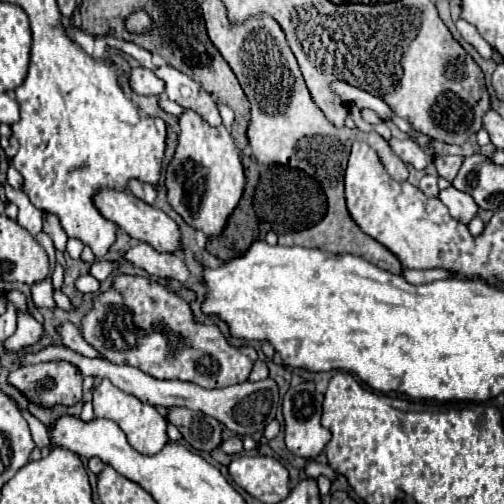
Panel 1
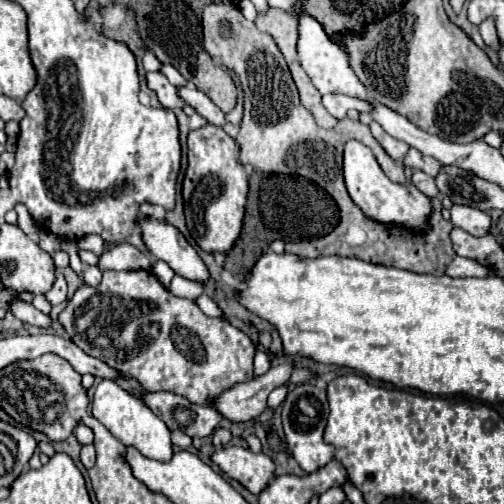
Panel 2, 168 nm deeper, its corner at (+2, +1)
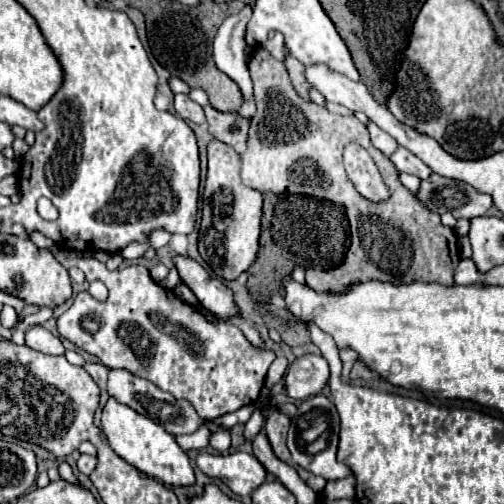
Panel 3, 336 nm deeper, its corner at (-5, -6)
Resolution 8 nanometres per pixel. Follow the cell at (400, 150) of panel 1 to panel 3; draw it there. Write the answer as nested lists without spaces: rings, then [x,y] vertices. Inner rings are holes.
[[[373,121],[367,123],[367,129],[369,129],[369,135],[371,135],[371,143],[379,151],[383,151],[385,155],[391,155],[391,151],[395,151],[397,143],[395,143],[395,139],[391,139],[391,135],[387,135],[385,131],[381,131]]]

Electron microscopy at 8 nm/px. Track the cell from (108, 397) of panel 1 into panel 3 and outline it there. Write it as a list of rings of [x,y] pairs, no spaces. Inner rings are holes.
[[[108,399],[105,409],[103,409],[103,417],[101,417],[101,429],[111,445],[111,449],[125,461],[131,461],[131,465],[135,465],[135,469],[143,471],[145,475],[169,485],[169,487],[189,487],[195,483],[195,473],[193,473],[193,465],[191,459],[187,457],[187,453],[175,443],[175,439],[157,423],[151,421],[143,421],[145,417],[141,417],[137,411],[133,411],[127,405],[117,403],[115,399]]]

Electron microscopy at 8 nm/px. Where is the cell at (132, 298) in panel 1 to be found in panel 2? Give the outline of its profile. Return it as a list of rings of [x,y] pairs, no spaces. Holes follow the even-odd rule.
[[[104,270],[104,278],[94,290],[86,284],[76,290],[72,300],[68,300],[66,310],[58,316],[58,322],[66,328],[72,342],[88,352],[88,356],[104,360],[108,366],[126,372],[150,392],[166,390],[180,394],[194,404],[206,406],[224,388],[254,376],[252,362],[256,348],[244,332],[226,320],[206,316],[192,300],[174,296],[156,280],[152,272],[146,270]]]

